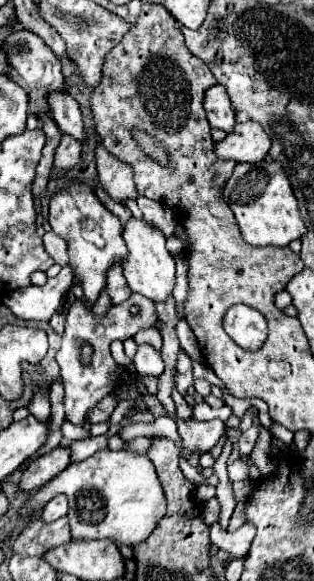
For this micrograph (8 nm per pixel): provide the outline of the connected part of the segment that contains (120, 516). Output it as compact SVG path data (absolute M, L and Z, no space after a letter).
M98 450L94 456L84 462L70 464L62 470L54 480L44 484L28 502L20 508L20 518L30 518L44 502L50 502L54 496L64 494L70 504L70 528L74 540L100 540L110 538L124 542L126 546L134 546L158 524L158 520L166 512L166 500L156 476L156 470L148 456L140 456L124 450Z

